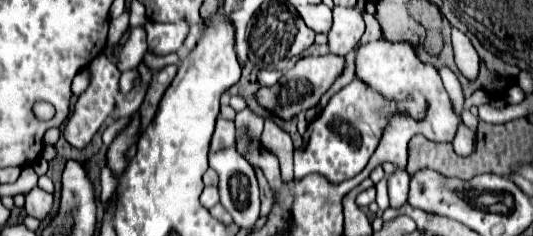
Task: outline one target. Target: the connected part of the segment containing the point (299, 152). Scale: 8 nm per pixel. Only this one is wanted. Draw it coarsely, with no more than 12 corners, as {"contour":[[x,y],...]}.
{"contour":[[355,79],[309,123],[295,179],[329,183],[367,165],[389,117],[423,121],[413,91],[389,101]]}

